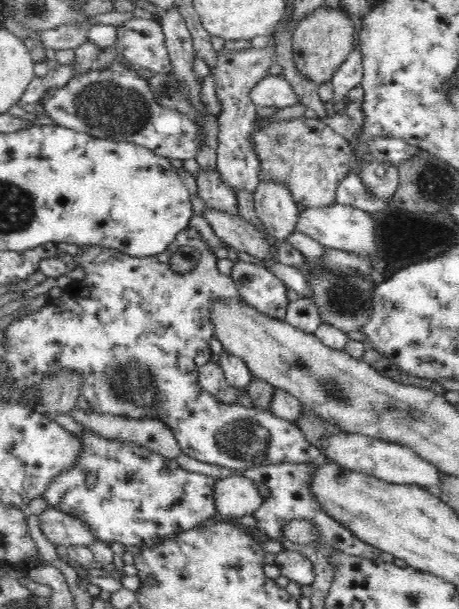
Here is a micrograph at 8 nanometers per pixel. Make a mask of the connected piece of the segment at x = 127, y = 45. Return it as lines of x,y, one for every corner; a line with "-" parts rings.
132,17
117,31
117,52
121,57
152,73
171,73
162,26
155,19

